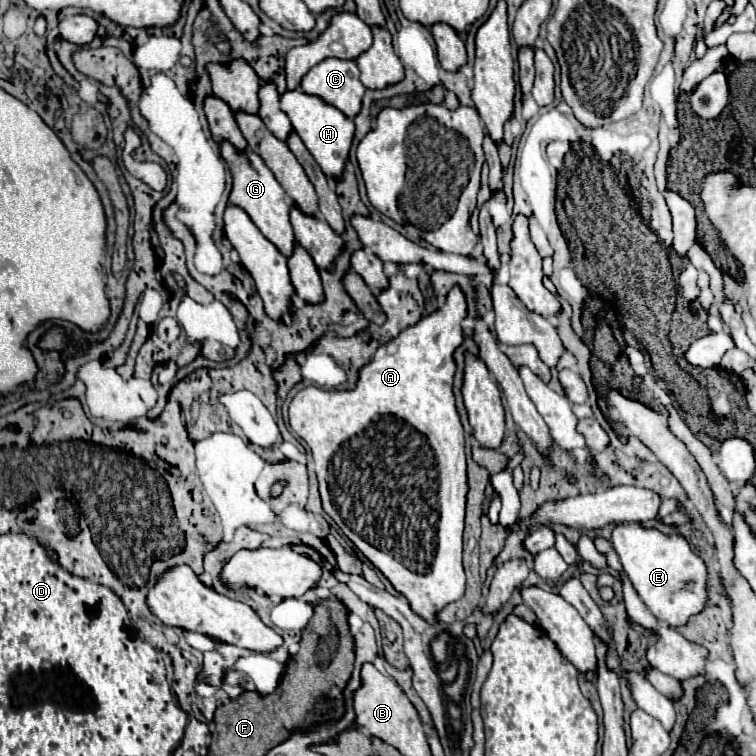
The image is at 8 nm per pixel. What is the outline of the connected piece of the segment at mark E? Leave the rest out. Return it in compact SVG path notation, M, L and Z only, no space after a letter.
M621 523L613 529L611 543L621 559L623 571L657 621L669 623L669 627L679 627L689 615L703 609L707 597L707 569L705 563L689 549L689 543L683 537L667 537L657 529L645 529L639 523Z

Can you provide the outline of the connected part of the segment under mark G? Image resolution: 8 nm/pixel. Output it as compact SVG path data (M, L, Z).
M221 141L219 145L221 145L221 157L227 161L227 165L231 169L231 177L233 177L233 187L231 187L231 193L229 193L229 203L245 209L247 215L251 217L251 221L257 225L257 229L285 257L289 257L291 251L293 251L295 235L293 235L293 227L289 223L289 203L287 203L287 195L285 195L283 187L277 183L273 173L267 169L263 159L257 153L253 153L251 149L239 151L229 141Z

